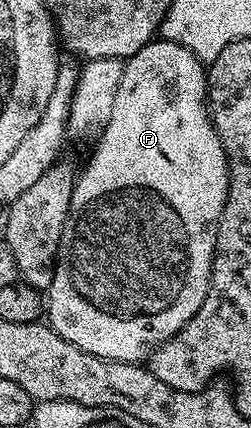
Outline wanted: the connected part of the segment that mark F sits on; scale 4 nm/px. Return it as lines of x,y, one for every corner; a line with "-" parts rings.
165,41
145,43
136,54
125,60
110,120
101,128
98,137
98,148
95,149
90,164
83,169
78,184
76,182
73,184
70,193
70,212
58,246
58,258
53,266
52,285
48,289
48,315
50,311
48,326
57,335
64,337
64,341
76,345
84,353
92,353
101,359
138,365
155,348
186,328
186,322
193,319
194,314
198,312
210,288
210,270
214,267
214,233
220,213
226,204
232,171
231,168
226,168
226,163
228,164
226,150
210,123
210,112
206,106
206,71
202,60
178,43

